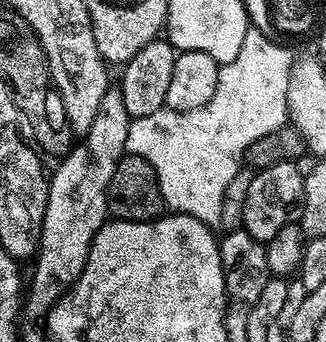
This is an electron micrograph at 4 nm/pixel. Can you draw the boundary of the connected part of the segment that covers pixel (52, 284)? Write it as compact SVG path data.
M112 86L106 94L102 94L102 102L98 105L98 114L94 114L94 126L90 126L86 143L88 143L88 156L69 154L59 161L56 173L51 173L48 182L48 201L46 214L40 231L40 247L34 257L36 269L32 272L32 281L27 281L26 297L24 300L24 314L36 322L45 319L49 309L60 303L60 297L75 285L76 279L82 270L90 263L92 243L98 230L109 219L108 187L110 178L114 178L114 170L118 162L128 152L126 134L128 133L129 116L126 114L126 102L122 100L119 87Z

